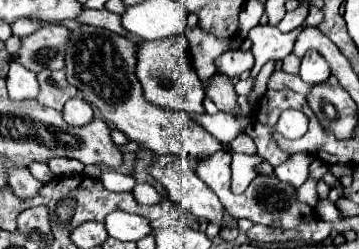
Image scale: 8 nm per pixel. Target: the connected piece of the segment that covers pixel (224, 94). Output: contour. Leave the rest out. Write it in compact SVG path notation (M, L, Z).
M217 75L213 81L207 83L207 91L211 91L211 99L223 113L239 115L239 105L237 105L237 93L233 89L233 83L227 75Z

